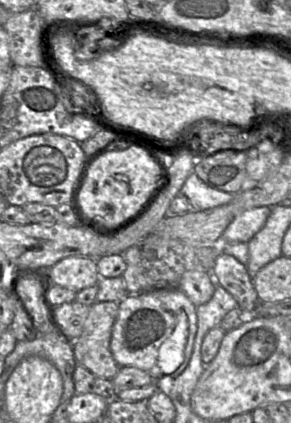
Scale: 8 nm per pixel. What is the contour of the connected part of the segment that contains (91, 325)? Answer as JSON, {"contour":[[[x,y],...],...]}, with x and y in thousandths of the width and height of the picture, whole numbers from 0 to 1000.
{"contour":[[[326,714],[309,723],[278,792],[247,806],[265,861],[378,898],[412,872],[378,827],[385,775],[405,738],[402,714]]]}

